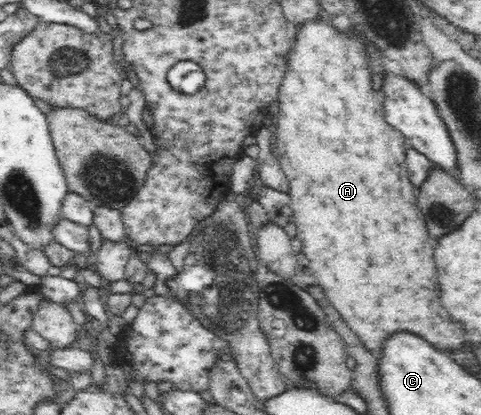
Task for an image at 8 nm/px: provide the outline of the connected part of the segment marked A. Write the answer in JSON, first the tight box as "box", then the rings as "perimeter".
{"box":[271,18,464,357],"perimeter":[[[316,18],[316,20],[306,20],[296,28],[296,36],[294,36],[293,46],[290,48],[290,60],[286,64],[286,80],[282,80],[282,88],[278,94],[280,100],[280,114],[278,114],[278,126],[274,132],[274,148],[271,152],[278,158],[282,170],[288,174],[290,180],[290,196],[292,196],[292,210],[294,210],[294,222],[296,222],[296,230],[298,230],[298,240],[302,243],[301,253],[304,252],[310,260],[310,272],[318,284],[324,288],[328,300],[332,302],[332,306],[342,314],[342,322],[350,326],[352,332],[356,332],[356,336],[363,342],[363,346],[372,351],[377,357],[378,350],[382,348],[382,342],[398,332],[412,332],[422,336],[424,340],[428,340],[430,344],[434,344],[440,350],[450,350],[450,348],[460,348],[464,342],[464,332],[462,326],[454,320],[450,320],[448,312],[442,308],[440,304],[440,290],[438,290],[438,282],[436,282],[436,264],[432,258],[432,238],[426,230],[426,222],[422,218],[422,212],[416,204],[416,194],[419,193],[419,187],[412,186],[408,180],[408,172],[404,168],[404,142],[402,133],[394,128],[390,128],[384,122],[382,116],[382,108],[378,108],[378,92],[374,92],[372,85],[372,72],[368,66],[368,56],[366,56],[366,46],[360,40],[356,40],[350,34],[338,32],[332,26],[326,26],[324,20]]]}

